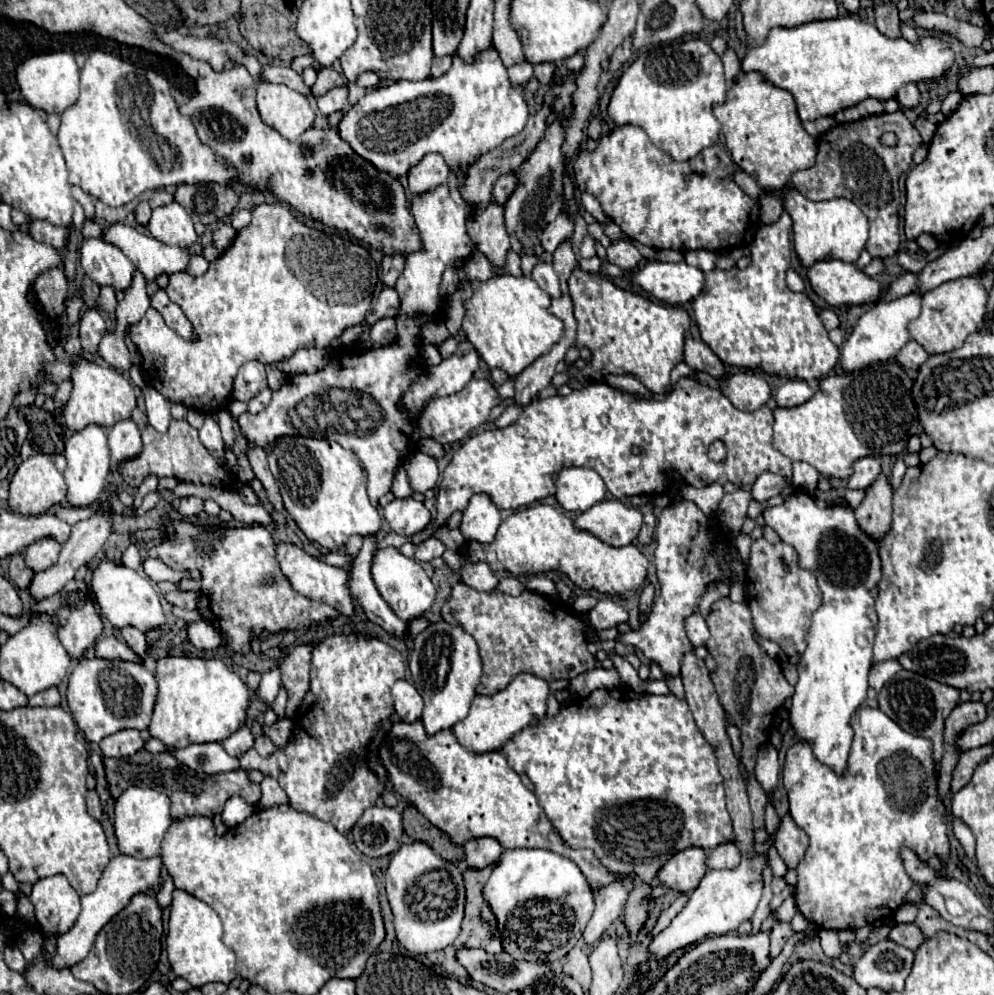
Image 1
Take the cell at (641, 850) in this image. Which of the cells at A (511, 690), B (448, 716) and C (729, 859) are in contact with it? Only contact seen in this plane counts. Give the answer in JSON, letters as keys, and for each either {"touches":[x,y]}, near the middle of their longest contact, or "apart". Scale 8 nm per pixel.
{"A":{"touches":[520,729]},"B":"apart","C":{"touches":[719,845]}}

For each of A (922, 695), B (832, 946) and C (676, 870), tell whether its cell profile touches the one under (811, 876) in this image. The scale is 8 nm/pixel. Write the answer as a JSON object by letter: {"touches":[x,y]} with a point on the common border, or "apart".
{"A":{"touches":[910,732]},"B":{"touches":[829,928]},"C":"apart"}

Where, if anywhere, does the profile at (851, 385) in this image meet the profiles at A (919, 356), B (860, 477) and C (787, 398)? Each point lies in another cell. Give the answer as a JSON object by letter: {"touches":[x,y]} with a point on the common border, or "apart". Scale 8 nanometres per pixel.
{"A":{"touches":[899,363]},"B":{"touches":[857,459]},"C":{"touches":[800,403]}}

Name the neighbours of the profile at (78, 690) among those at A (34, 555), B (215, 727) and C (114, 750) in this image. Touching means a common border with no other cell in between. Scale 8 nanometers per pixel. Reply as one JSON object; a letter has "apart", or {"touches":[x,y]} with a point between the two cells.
{"A":"apart","B":{"touches":[155,700]},"C":{"touches":[119,731]}}

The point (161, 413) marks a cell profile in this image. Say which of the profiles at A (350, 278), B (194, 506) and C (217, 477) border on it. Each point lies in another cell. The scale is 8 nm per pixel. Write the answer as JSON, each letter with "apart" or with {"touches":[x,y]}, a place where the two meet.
{"A":{"touches":[160,394]},"B":"apart","C":{"touches":[160,431]}}

